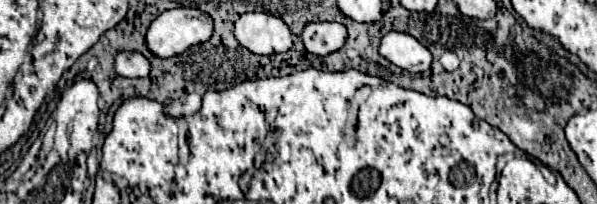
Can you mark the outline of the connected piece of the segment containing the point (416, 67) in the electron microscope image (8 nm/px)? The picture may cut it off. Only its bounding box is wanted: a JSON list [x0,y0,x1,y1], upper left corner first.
[380,31,432,73]

